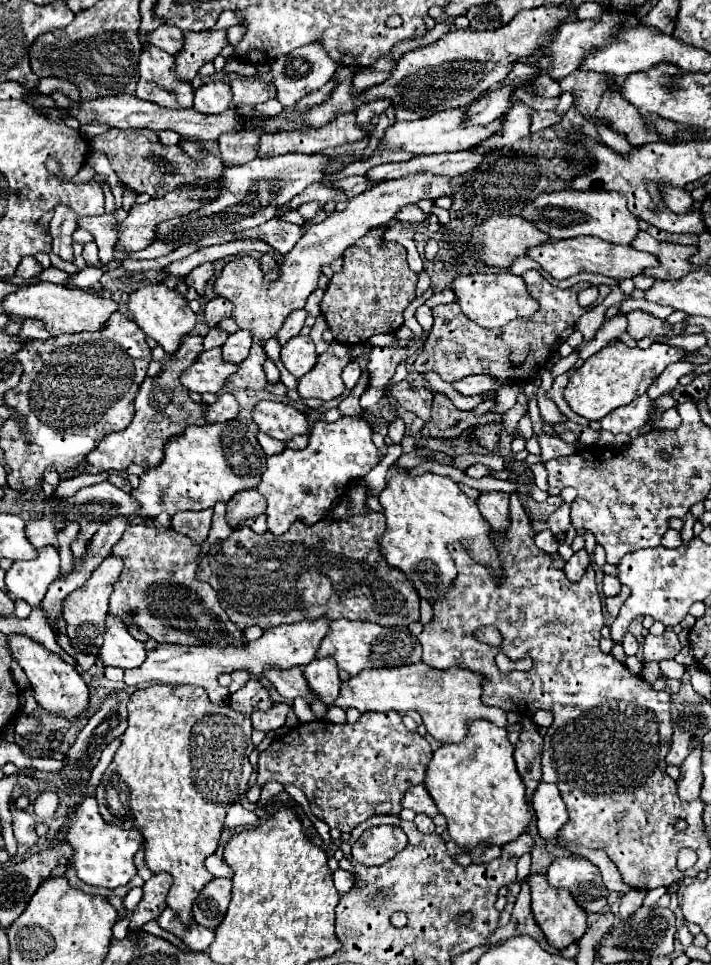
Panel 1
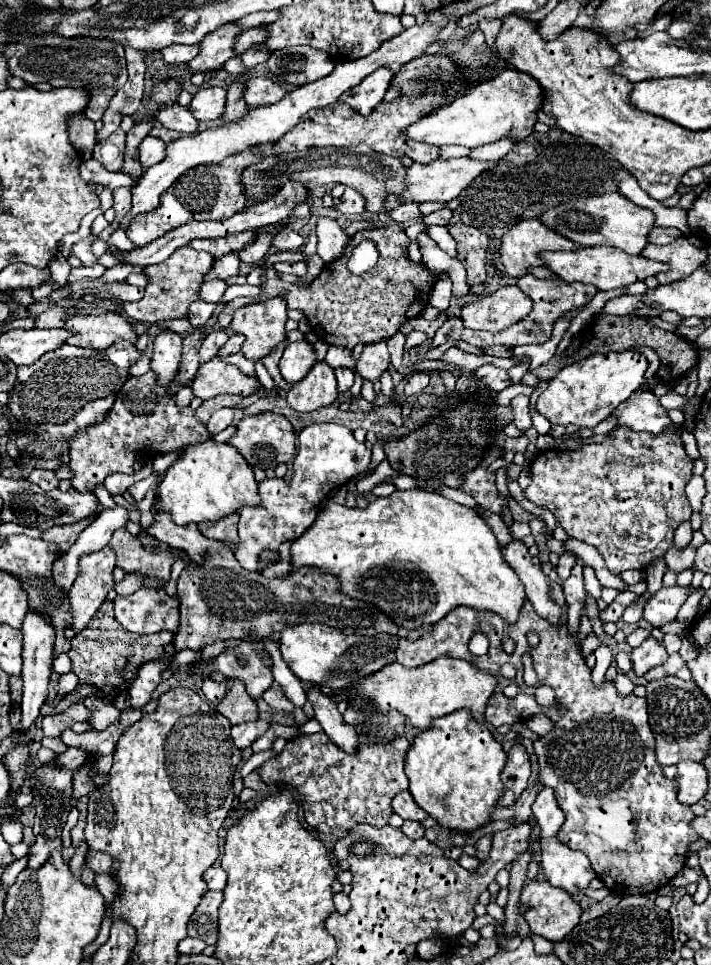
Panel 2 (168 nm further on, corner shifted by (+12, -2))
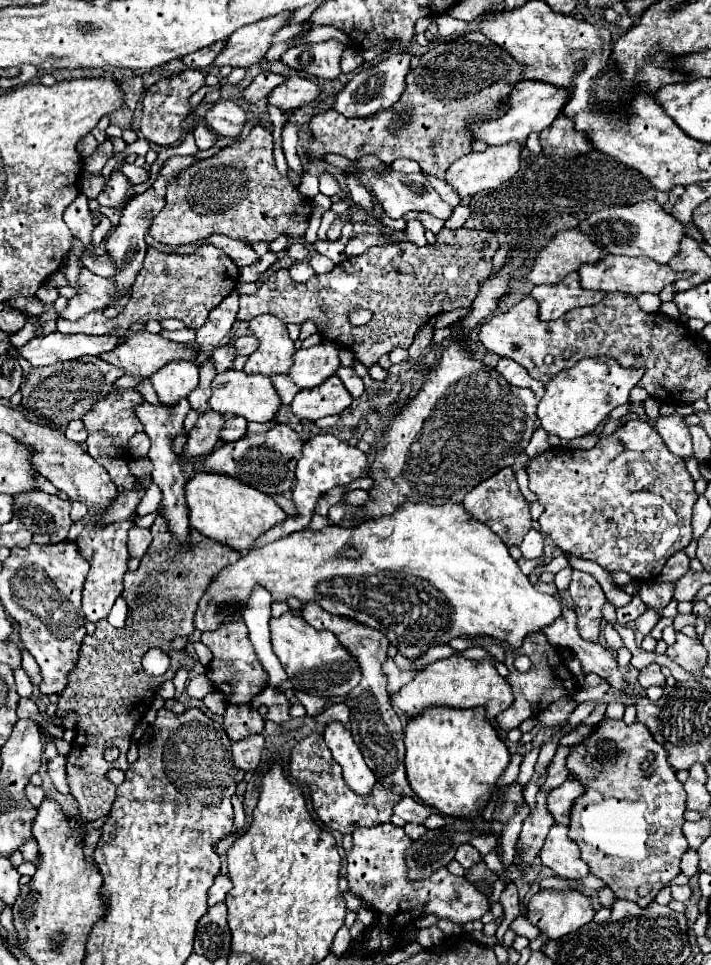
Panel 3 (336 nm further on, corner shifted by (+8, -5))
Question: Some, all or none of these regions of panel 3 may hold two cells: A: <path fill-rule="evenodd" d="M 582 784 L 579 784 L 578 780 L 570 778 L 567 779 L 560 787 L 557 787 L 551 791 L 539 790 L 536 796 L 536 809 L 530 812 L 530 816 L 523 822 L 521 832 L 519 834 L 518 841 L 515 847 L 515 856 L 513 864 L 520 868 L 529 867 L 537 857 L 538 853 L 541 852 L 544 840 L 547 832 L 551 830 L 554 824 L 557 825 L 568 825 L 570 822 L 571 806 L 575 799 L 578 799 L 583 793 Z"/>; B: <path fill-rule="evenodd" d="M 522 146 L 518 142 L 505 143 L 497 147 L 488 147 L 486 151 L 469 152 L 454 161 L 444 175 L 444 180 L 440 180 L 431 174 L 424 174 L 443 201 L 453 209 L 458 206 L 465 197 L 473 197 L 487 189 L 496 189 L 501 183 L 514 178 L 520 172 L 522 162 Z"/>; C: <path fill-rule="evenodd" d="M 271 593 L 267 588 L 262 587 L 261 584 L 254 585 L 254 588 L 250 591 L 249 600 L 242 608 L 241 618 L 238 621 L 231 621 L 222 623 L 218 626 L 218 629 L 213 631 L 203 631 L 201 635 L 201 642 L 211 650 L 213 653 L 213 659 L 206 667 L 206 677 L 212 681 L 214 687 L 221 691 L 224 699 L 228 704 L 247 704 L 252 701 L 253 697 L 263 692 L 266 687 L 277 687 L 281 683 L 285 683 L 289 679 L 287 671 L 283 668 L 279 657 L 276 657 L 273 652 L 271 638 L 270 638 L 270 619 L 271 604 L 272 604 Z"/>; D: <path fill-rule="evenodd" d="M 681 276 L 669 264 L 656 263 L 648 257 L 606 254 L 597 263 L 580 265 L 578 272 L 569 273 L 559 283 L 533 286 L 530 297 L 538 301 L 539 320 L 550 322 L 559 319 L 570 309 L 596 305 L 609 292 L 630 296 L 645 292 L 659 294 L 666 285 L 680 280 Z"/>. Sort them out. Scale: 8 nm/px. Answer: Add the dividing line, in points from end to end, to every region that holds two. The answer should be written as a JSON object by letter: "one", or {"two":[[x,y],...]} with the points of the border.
{"A":{"two":[[548,792],[545,798],[545,808],[551,815],[554,823]]},"B":{"two":[[444,179],[453,189],[461,199]]},"C":{"two":[[242,617],[247,630],[248,640],[266,674],[266,683],[268,685]]},"D":{"two":[[578,272],[578,283],[584,289],[602,290],[606,293]]}}

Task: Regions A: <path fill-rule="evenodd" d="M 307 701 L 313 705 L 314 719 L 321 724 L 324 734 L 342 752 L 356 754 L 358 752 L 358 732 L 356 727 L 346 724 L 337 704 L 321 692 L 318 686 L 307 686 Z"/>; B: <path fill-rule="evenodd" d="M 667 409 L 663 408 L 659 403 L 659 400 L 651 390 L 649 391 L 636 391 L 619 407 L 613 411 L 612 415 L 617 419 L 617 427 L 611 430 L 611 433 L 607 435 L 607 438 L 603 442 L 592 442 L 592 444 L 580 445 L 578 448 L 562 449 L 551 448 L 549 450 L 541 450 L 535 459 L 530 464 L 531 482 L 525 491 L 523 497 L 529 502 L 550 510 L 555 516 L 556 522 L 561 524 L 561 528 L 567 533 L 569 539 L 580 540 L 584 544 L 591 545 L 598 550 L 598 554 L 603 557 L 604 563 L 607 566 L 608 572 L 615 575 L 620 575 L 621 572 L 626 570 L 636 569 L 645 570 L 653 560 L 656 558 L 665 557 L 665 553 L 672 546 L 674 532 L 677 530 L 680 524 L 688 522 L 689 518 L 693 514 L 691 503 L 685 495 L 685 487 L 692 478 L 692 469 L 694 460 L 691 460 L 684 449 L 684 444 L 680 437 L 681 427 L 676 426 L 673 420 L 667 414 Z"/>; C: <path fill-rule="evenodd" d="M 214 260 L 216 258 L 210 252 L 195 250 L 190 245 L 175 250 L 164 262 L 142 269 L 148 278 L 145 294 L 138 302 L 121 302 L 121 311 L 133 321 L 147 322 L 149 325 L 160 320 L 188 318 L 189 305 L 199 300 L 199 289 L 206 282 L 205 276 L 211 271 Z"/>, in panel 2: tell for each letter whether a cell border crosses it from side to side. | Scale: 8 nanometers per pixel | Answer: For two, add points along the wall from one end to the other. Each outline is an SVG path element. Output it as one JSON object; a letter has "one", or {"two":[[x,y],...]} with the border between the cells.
{"A":"one","B":{"two":[[618,425],[657,435],[671,428],[679,431]]},"C":"one"}

